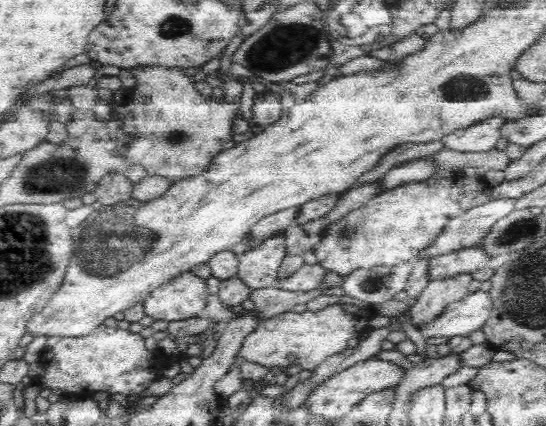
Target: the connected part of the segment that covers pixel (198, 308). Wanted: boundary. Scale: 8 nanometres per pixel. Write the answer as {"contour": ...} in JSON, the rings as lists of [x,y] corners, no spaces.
{"contour":[[[186,272],[152,290],[142,301],[145,315],[154,321],[180,321],[203,315],[206,282]]]}

